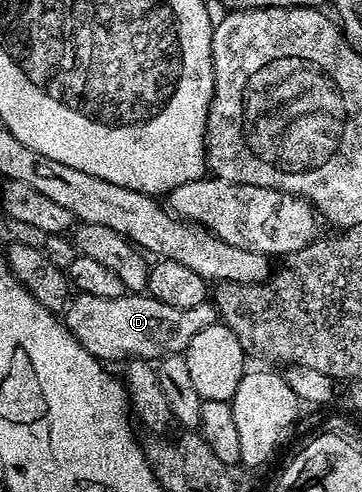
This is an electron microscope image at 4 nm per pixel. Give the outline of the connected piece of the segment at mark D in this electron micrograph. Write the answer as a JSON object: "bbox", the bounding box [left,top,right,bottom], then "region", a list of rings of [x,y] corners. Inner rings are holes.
{"bbox":[64,292,220,364],"region":[[[127,292],[112,300],[75,293],[64,311],[64,321],[70,334],[93,358],[110,364],[122,357],[163,360],[170,355],[181,355],[196,332],[219,325],[220,319],[210,300],[196,304],[196,308],[172,308],[172,304],[151,298],[149,293]]]}

